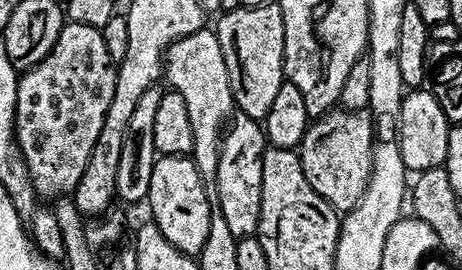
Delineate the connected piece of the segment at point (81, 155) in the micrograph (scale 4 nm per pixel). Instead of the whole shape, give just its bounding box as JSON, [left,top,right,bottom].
[16,21,117,199]

